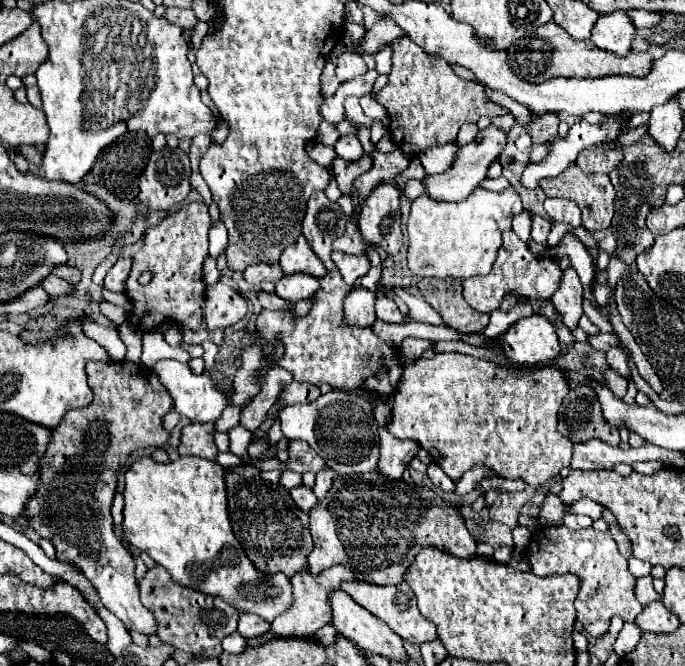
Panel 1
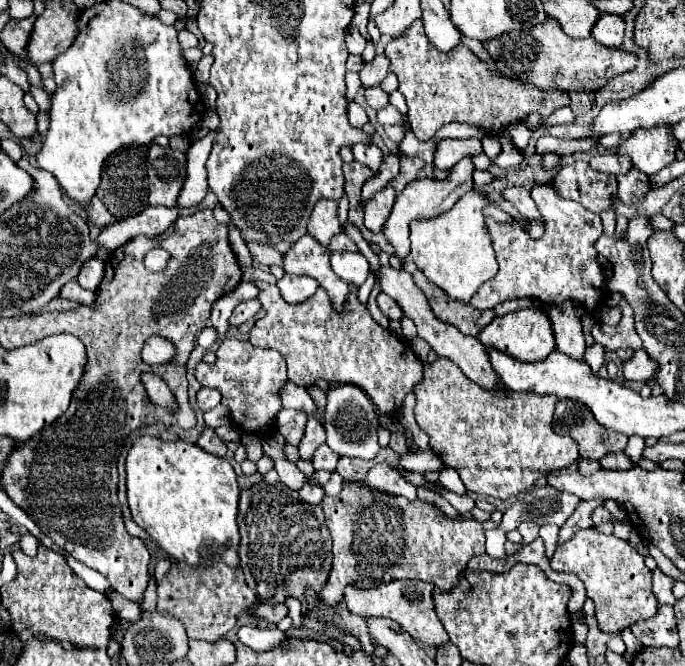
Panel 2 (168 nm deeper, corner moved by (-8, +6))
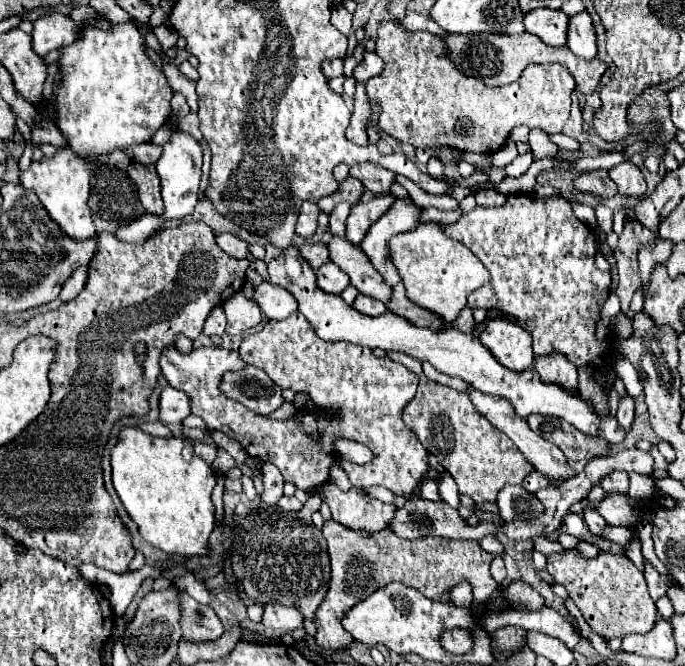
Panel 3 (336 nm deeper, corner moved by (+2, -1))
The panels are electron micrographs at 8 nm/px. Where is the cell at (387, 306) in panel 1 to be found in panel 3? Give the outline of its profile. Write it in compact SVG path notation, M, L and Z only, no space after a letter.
M362 294L356 296L352 306L354 306L354 310L358 310L358 312L362 312L366 316L380 316L380 314L386 312L386 306L382 302L378 302L378 300L370 298L370 296L362 296Z

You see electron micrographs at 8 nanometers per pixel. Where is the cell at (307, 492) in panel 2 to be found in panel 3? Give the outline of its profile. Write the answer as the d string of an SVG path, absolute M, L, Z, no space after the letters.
M282 496L280 500L278 500L278 506L280 506L280 510L284 510L284 512L296 512L296 510L302 510L302 504L298 502L298 498L294 498L294 496Z

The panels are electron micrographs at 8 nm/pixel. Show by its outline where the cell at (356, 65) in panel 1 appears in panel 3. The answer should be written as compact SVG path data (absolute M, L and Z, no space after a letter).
M336 58L336 60L324 60L322 62L322 72L326 78L336 78L336 76L342 76L342 66L344 66L344 60Z

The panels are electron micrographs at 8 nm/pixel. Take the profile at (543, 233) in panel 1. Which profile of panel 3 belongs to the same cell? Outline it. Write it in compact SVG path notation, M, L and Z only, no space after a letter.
M480 188L480 190L476 192L476 202L478 202L480 206L498 208L504 200L506 200L506 196L500 194L500 192L494 190L494 188Z

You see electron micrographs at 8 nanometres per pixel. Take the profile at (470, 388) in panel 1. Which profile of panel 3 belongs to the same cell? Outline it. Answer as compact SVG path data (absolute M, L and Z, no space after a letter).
M420 380L414 400L408 402L402 414L406 426L416 432L422 446L438 458L438 462L452 474L460 494L468 494L476 504L496 500L496 494L506 484L522 484L532 472L530 464L512 444L512 440L498 432L472 404L468 394L456 392L438 382Z

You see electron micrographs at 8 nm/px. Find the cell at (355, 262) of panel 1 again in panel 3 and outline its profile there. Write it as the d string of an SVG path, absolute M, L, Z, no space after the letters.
M326 262L316 270L316 282L320 290L328 294L340 294L350 284L350 278L334 262Z

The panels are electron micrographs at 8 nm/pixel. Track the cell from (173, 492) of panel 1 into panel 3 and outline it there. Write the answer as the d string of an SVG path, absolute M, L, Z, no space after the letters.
M122 428L118 444L110 452L114 488L126 506L132 520L140 526L140 536L158 550L180 556L204 556L208 554L208 536L214 530L214 504L210 494L216 486L216 474L210 464L194 456L192 444L184 438L154 438L138 428Z

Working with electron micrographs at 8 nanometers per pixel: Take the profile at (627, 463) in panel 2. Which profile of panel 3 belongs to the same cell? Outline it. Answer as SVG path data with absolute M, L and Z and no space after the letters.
M612 472L602 480L602 488L604 492L610 494L628 494L628 474L626 472Z

